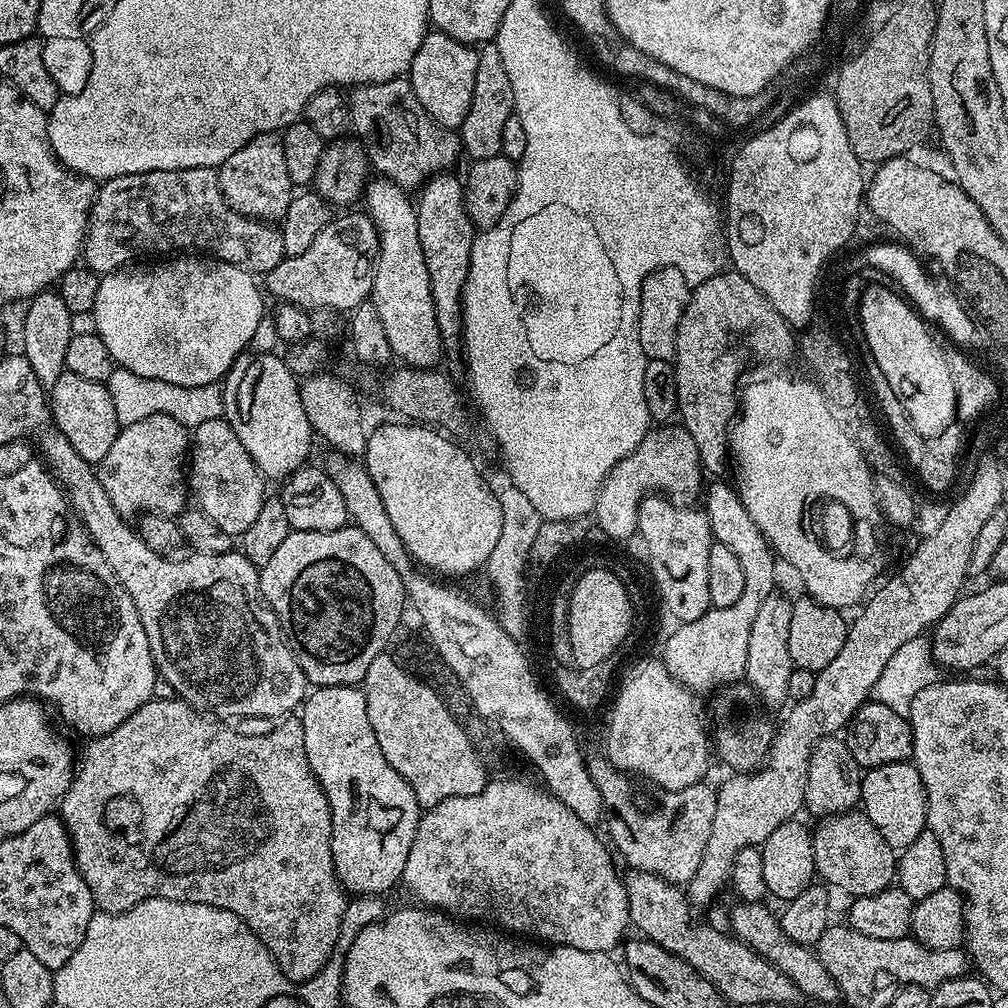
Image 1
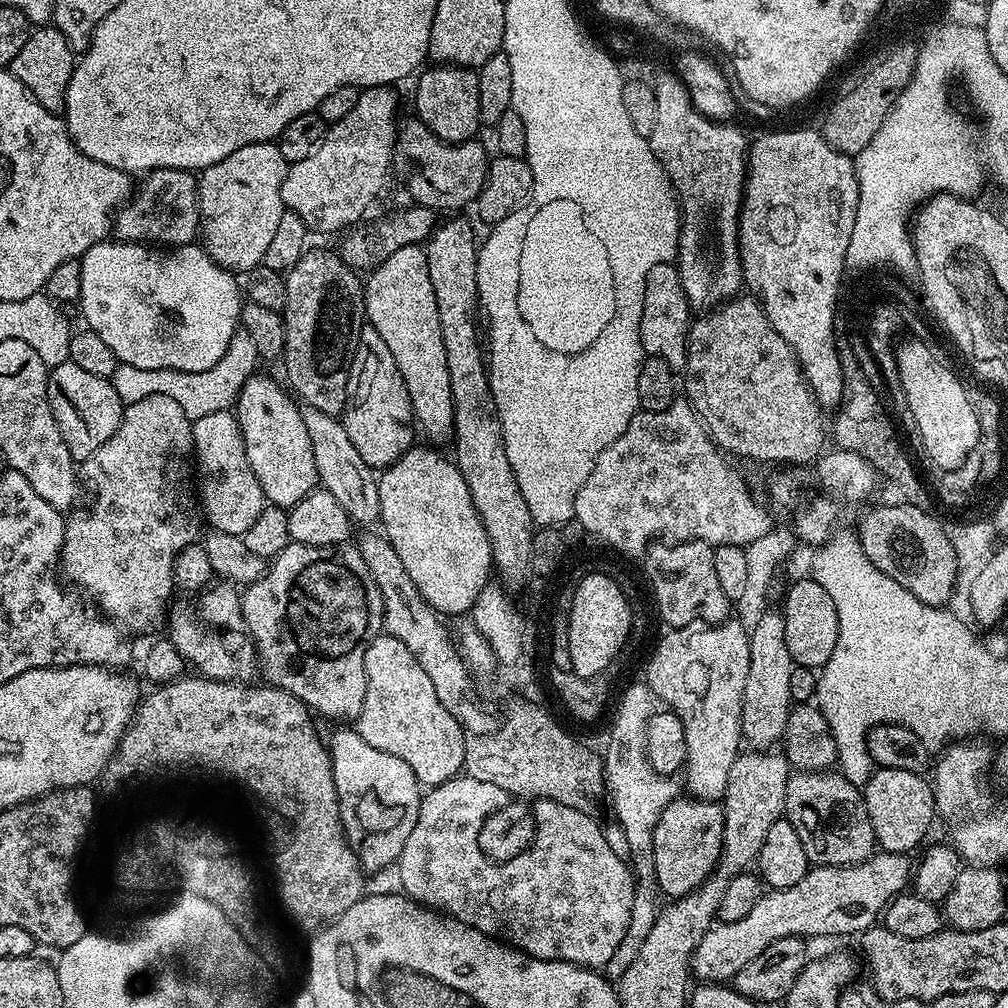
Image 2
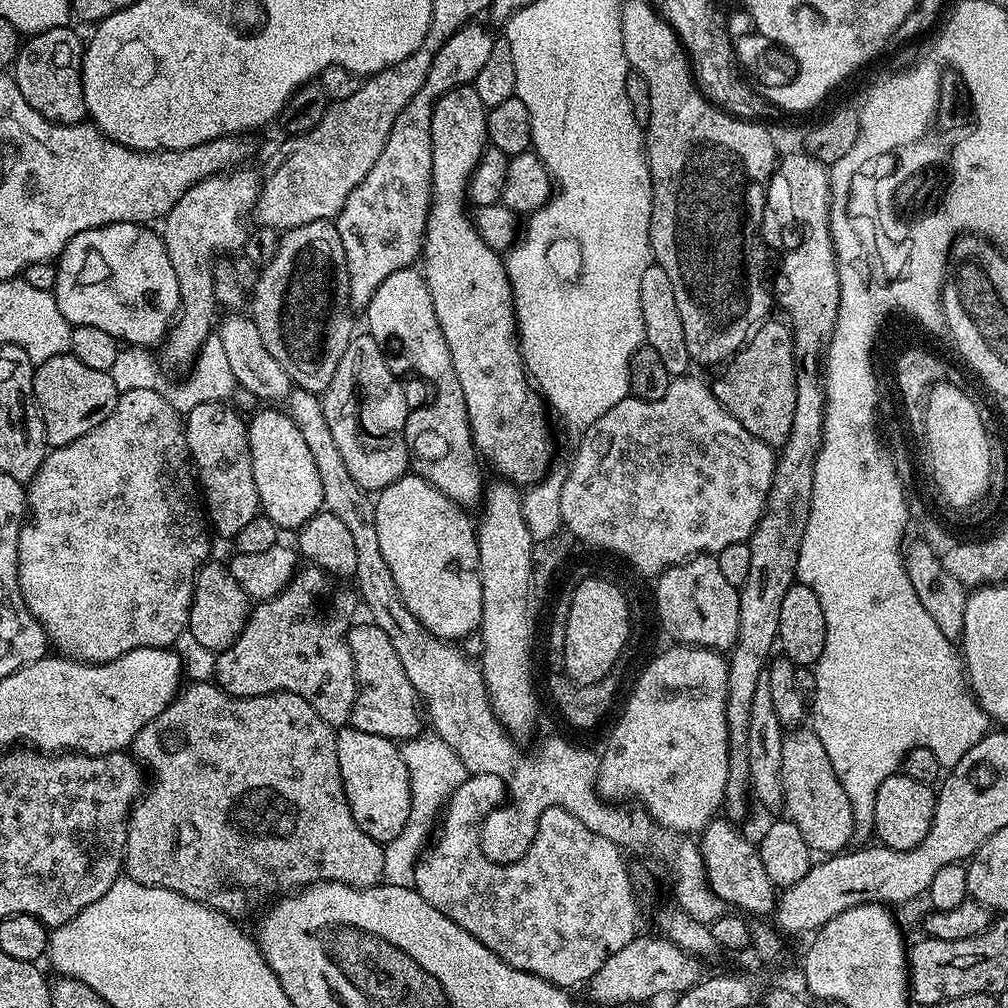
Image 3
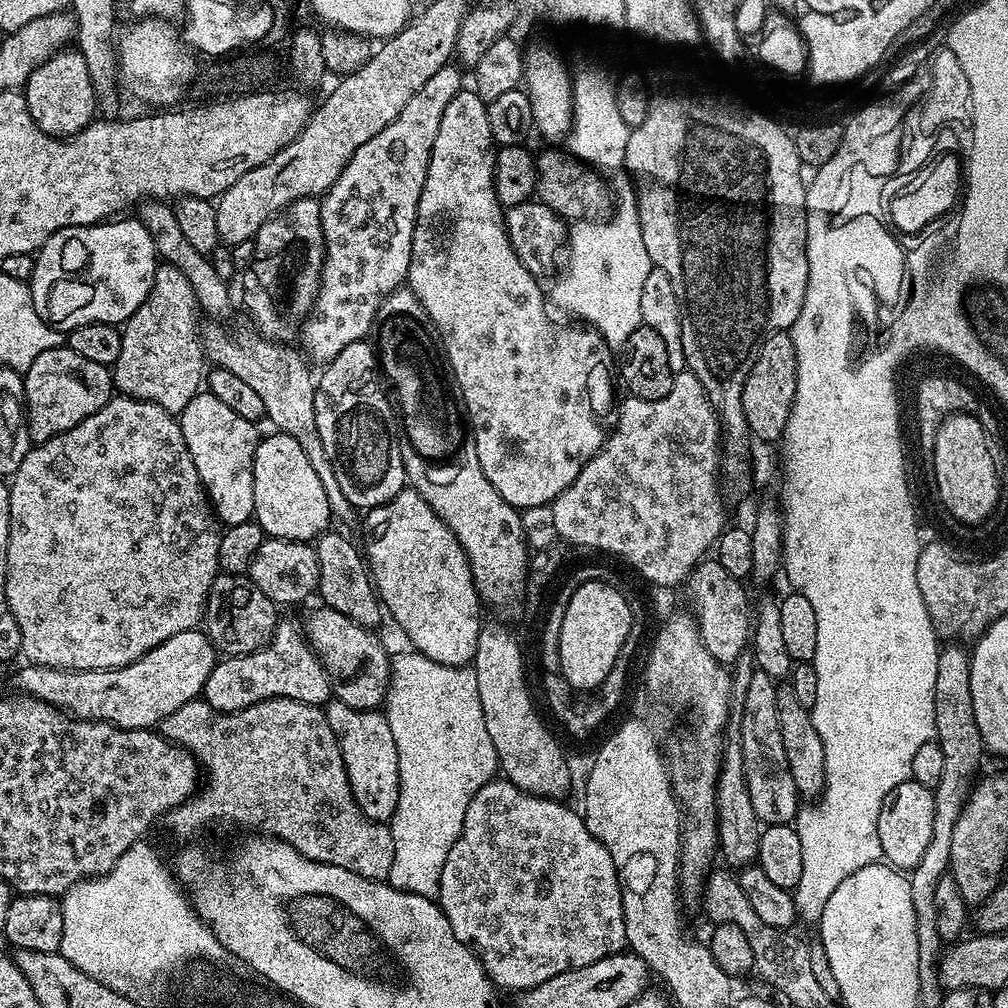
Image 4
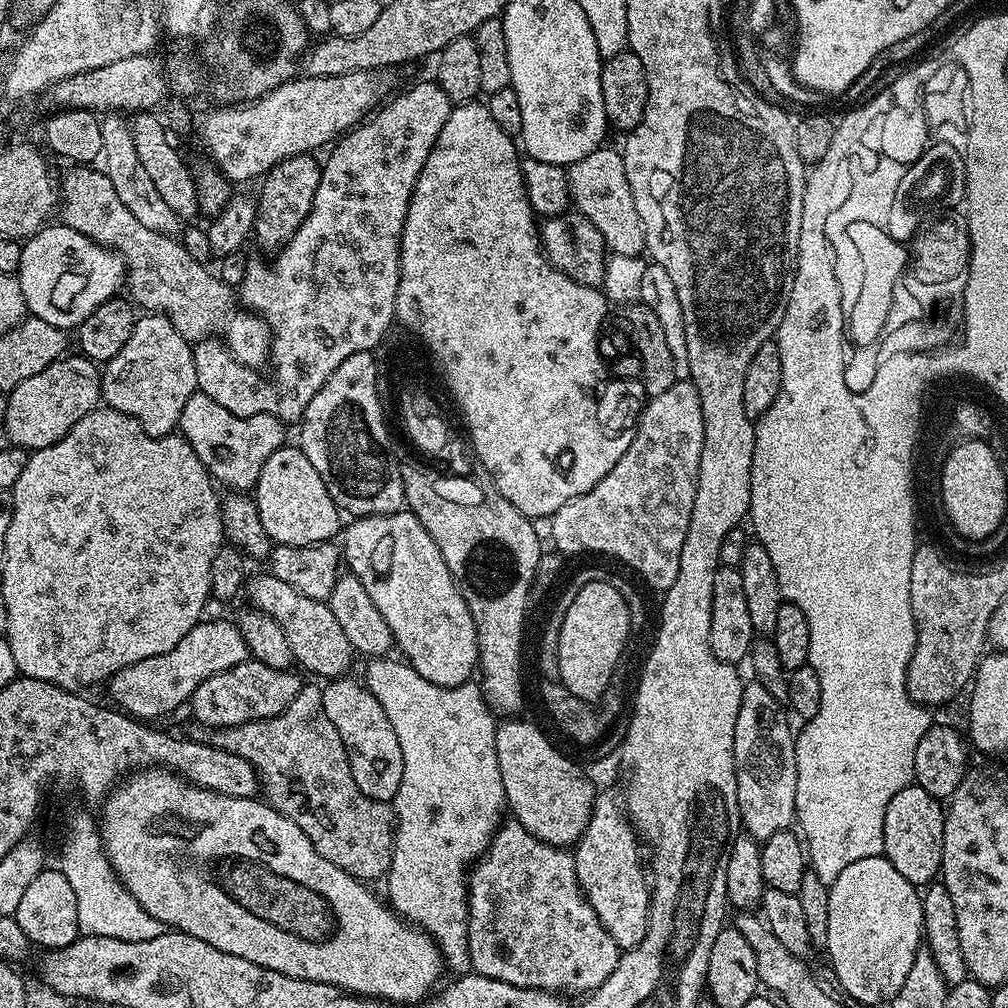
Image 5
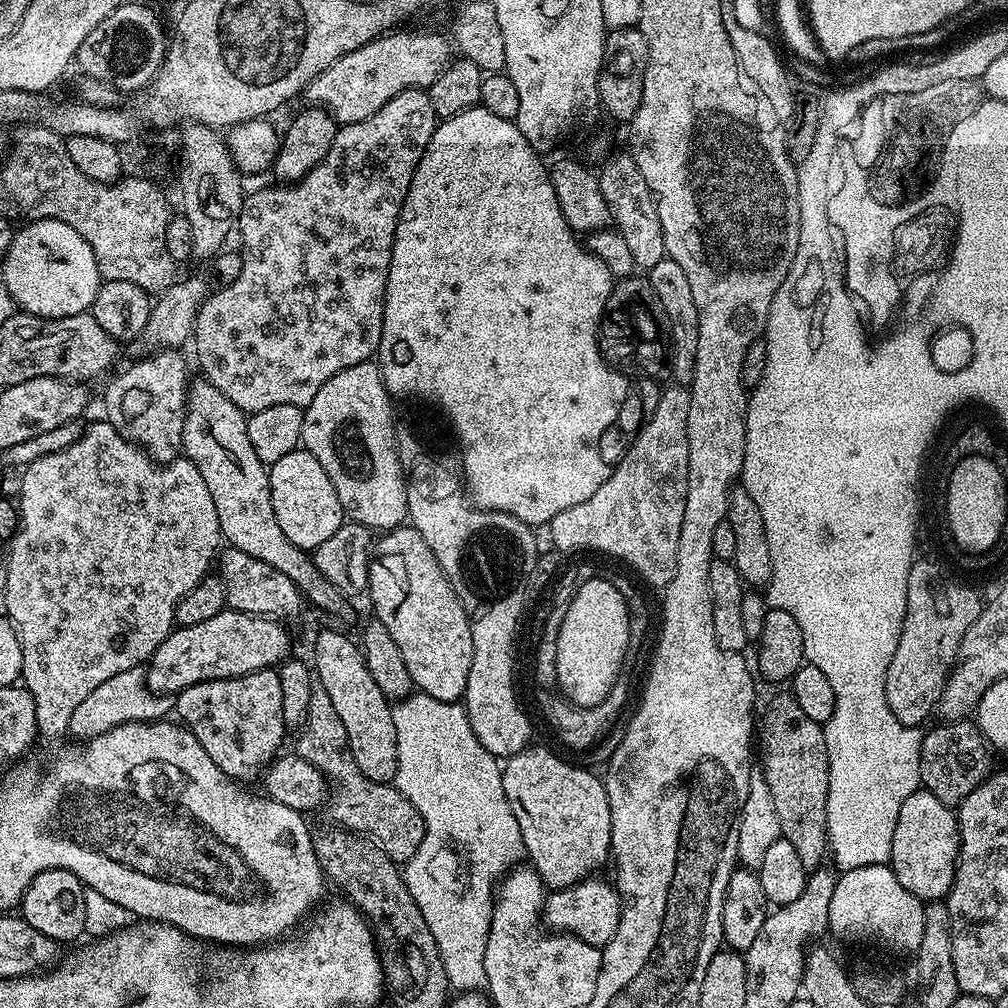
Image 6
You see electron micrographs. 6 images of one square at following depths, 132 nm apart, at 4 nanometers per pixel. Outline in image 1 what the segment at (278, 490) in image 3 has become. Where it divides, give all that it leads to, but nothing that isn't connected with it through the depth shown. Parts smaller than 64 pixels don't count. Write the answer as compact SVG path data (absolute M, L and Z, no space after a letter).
M245 351L222 381L223 419L238 434L238 442L246 446L246 454L250 454L260 475L269 481L283 482L309 463L314 433L302 407L300 385L298 377L287 368L285 357L275 351Z

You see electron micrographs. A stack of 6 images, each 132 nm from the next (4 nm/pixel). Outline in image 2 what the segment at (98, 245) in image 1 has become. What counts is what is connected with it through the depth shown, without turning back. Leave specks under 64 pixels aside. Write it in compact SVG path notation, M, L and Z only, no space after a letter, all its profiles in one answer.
M153 168L139 181L131 197L120 205L113 221L115 239L147 242L156 246L191 244L200 228L200 210L196 202L197 177L183 168Z

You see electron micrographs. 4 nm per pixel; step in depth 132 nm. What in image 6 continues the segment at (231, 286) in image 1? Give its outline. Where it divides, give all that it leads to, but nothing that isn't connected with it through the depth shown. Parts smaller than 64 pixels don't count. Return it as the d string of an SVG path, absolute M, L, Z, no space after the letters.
M33 220L13 235L8 251L3 253L4 276L2 282L13 301L32 316L57 320L91 309L98 294L102 277L94 250L66 222Z

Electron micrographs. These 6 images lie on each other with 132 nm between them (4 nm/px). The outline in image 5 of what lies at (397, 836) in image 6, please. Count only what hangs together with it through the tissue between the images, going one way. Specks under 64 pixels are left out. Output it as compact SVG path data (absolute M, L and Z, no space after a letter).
M305 683L294 702L278 715L268 720L251 720L236 728L213 731L210 742L215 748L238 753L254 766L260 776L263 799L274 810L294 821L302 834L314 842L314 850L318 850L326 862L334 862L334 866L346 870L346 874L361 882L373 882L379 876L380 879L387 877L392 865L392 850L396 847L396 814L391 803L366 798L366 794L358 790L358 782L354 782L350 774L348 751L342 746L342 738L336 736L334 722L326 718L322 688L316 684Z

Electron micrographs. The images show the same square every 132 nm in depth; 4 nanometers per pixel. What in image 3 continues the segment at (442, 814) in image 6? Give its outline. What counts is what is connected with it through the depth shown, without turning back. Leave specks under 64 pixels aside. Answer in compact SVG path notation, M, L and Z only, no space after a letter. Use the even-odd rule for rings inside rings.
M421 734L407 741L402 751L410 778L412 805L410 806L410 818L406 826L402 826L402 834L398 834L398 838L384 845L383 883L410 888L416 883L416 865L420 863L422 853L429 843L428 835L431 832L433 835L434 825L442 809L447 805L453 790L462 786L462 782L468 779L470 773L464 768L464 763L458 758L456 751L442 737L435 734L429 734L429 736ZM432 823L434 823L433 828ZM424 843L426 843L425 848Z

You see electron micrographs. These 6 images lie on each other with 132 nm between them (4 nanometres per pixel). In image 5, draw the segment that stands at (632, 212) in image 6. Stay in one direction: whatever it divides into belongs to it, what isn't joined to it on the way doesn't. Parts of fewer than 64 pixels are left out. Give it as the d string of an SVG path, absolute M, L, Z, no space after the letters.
M601 146L594 154L586 154L582 162L574 162L567 169L568 191L575 211L581 212L604 236L609 253L617 256L640 256L645 251L646 230L638 209L634 206L634 194L630 194L630 182L626 182L624 157L609 146Z

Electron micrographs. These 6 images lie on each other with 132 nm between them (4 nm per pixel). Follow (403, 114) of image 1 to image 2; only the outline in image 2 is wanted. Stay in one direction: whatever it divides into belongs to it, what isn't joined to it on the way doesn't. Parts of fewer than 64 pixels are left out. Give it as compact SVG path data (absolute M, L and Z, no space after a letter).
M419 118L412 120L401 119L396 129L396 142L392 147L392 167L394 176L404 183L404 188L408 191L408 196L413 205L422 208L434 208L443 210L443 208L456 208L452 210L464 210L464 208L475 201L476 195L480 193L484 185L484 178L488 173L490 155L479 144L479 139L473 138L463 140L461 144L447 144L428 129Z

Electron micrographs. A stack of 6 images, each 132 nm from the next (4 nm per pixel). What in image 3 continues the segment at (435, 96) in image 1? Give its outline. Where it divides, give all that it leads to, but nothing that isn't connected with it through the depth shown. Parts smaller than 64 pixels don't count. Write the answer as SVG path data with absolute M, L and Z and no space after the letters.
M463 84L461 88L450 90L442 94L442 98L438 98L430 122L430 142L432 202L428 206L422 249L424 281L434 302L434 314L438 314L438 326L442 326L446 346L450 346L450 358L454 358L454 374L458 374L462 394L466 394L466 410L477 453L487 463L489 460L500 471L497 473L503 479L511 480L517 486L531 486L544 479L553 467L552 432L548 429L549 413L546 405L539 391L530 383L520 357L520 337L516 335L516 307L512 301L512 287L504 268L504 260L501 253L482 242L476 232L473 217L464 209L468 200L468 179L484 156L484 149L489 147L488 113L472 84Z

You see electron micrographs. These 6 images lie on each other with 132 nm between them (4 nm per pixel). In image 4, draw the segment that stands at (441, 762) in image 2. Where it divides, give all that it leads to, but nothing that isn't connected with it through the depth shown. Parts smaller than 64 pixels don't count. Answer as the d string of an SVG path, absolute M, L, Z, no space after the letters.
M319 607L309 614L308 621L303 621L302 627L312 651L332 682L335 699L346 702L346 706L354 710L370 712L379 709L388 694L388 679L392 669L390 652L380 645L375 631L346 618L346 614L338 614L338 610Z

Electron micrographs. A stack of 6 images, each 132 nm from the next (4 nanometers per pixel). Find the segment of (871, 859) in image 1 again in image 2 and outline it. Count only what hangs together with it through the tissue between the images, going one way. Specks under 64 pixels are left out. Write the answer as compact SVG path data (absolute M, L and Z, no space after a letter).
M793 771L786 782L784 816L798 830L809 865L850 866L860 864L877 851L874 826L866 814L861 789L839 771Z

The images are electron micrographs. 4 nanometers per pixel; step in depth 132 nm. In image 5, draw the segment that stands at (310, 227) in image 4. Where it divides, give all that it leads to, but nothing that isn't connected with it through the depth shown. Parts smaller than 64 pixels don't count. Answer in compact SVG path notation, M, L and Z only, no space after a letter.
M303 154L301 156L292 156L288 160L278 162L262 178L264 184L260 188L260 196L256 200L256 222L254 229L254 240L257 240L264 248L279 250L291 240L294 233L306 222L310 210L314 206L314 194L318 194L318 182L320 181L321 161L315 160L315 155Z

